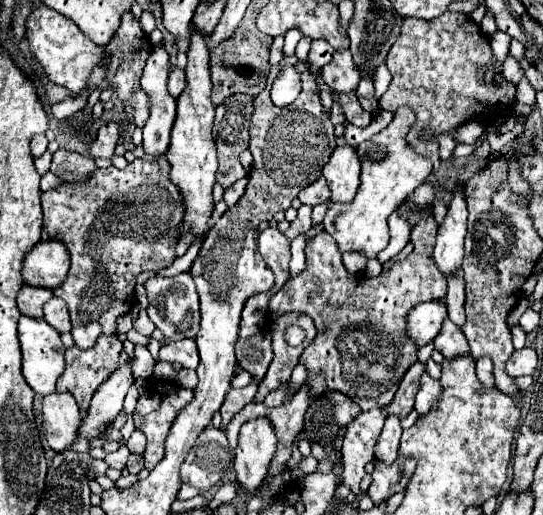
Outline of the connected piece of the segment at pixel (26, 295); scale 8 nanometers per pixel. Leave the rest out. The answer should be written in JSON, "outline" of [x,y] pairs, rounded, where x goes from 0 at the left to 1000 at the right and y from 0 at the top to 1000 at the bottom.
{"outline":[[[42,555],[39,567],[31,571],[31,594],[39,610],[53,617],[79,617],[79,590],[98,579],[98,567],[87,559],[61,559],[61,555]]]}

